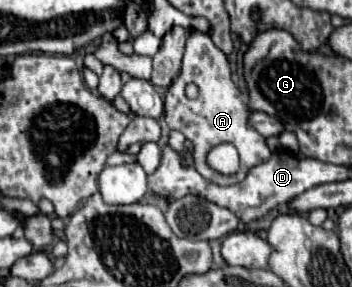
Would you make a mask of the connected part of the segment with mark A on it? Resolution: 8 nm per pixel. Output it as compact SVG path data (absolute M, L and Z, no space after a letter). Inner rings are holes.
M199 31L191 33L187 39L187 45L185 45L181 73L171 83L167 97L165 97L165 121L167 121L169 129L181 131L193 143L195 169L203 177L207 177L207 181L211 181L215 185L235 185L235 183L243 181L243 177L247 175L247 171L251 167L255 167L263 161L269 161L271 151L265 143L265 137L255 133L255 129L251 129L249 117L251 117L251 109L249 109L249 105L243 103L239 87L231 79L231 67L229 67L227 57L213 45L213 41L207 33L199 33ZM189 83L197 85L197 89L199 89L199 95L195 99L189 99L185 95L185 87ZM219 143L231 143L237 147L241 167L235 175L225 177L207 167L205 155L209 153L211 147L215 147Z

